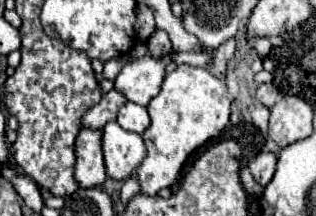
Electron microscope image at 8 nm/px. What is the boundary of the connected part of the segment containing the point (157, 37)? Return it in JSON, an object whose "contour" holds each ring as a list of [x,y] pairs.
{"contour":[[[157,29],[157,31],[149,37],[147,47],[149,47],[149,51],[151,51],[151,55],[153,55],[155,59],[161,59],[165,53],[169,53],[169,51],[171,51],[171,41],[169,41],[169,35],[167,35],[165,31]]]}

